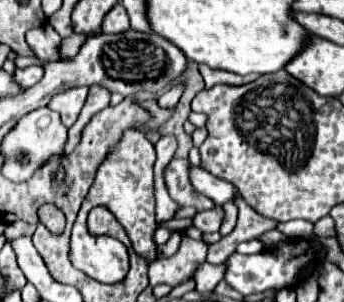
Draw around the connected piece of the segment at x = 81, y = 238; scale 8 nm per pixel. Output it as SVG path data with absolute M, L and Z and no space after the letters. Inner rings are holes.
M126 130L120 138L120 142L108 152L106 160L98 166L94 184L86 196L86 200L82 202L82 208L78 212L78 218L74 222L72 228L72 242L70 242L70 260L76 268L80 268L84 274L88 274L90 278L110 284L110 282L118 282L122 278L110 278L110 268L94 268L94 254L90 252L90 234L86 228L86 218L88 212L96 206L106 206L114 218L120 222L120 226L126 230L132 248L138 256L142 256L148 264L152 264L156 260L156 242L154 242L154 232L158 228L156 220L154 220L154 160L156 160L156 152L154 146L146 140L144 132L140 130Z

